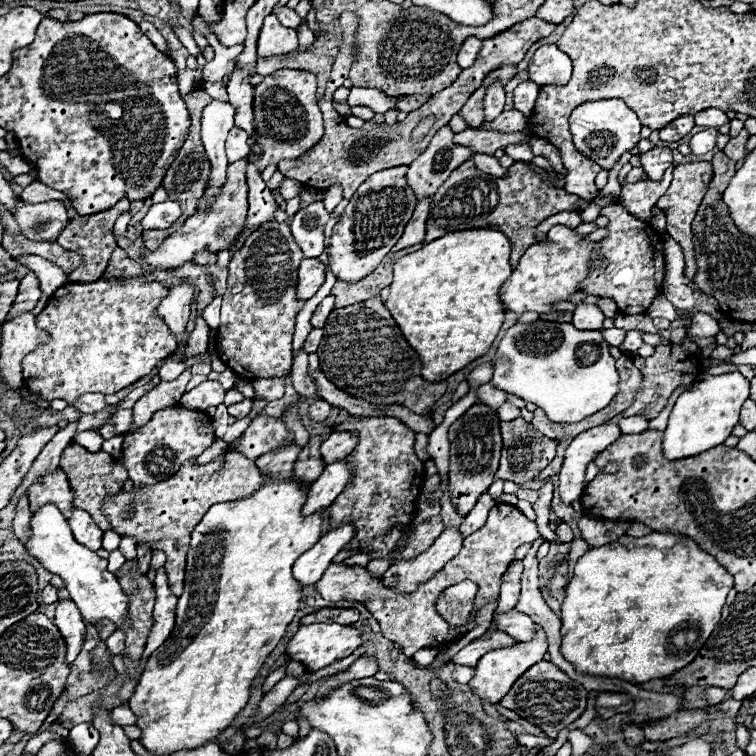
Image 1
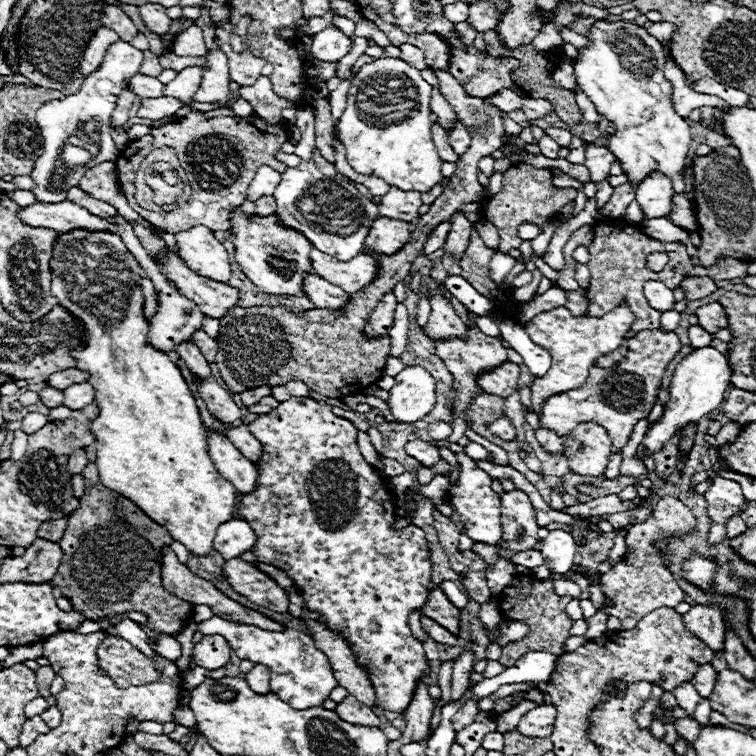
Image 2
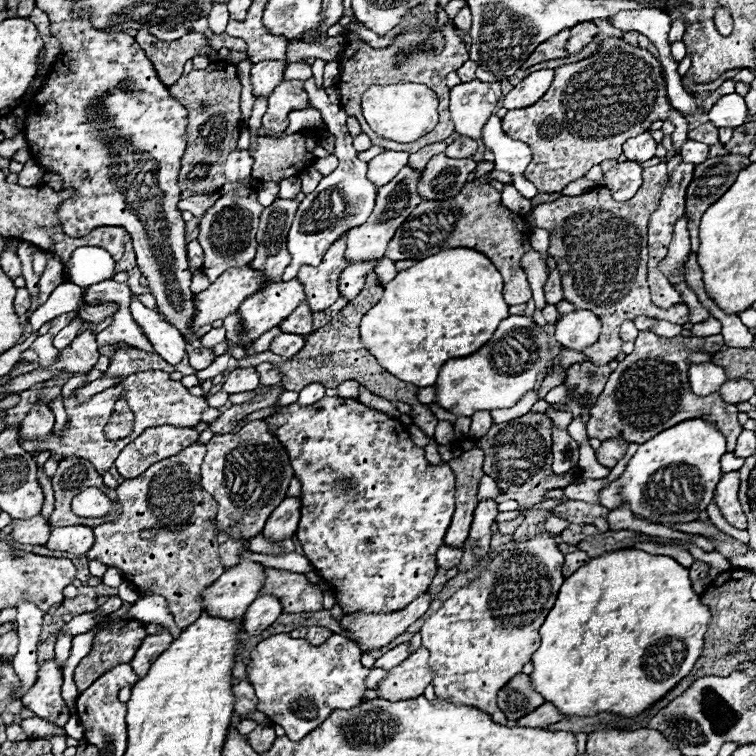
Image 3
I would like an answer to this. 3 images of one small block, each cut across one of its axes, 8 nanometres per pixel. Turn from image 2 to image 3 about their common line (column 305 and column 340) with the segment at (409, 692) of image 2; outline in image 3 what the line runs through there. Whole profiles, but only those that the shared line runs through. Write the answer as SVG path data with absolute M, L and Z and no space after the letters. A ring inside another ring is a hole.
M324 396L312 406L298 406L288 404L282 412L272 414L266 418L274 426L274 434L282 438L282 444L288 450L294 476L302 482L302 518L296 530L296 536L304 548L304 556L312 562L314 570L328 582L330 590L338 596L340 608L344 614L352 614L362 610L366 612L382 612L382 610L402 610L406 602L412 602L418 594L426 592L434 574L436 574L436 550L444 544L444 534L450 526L450 518L454 514L454 474L448 464L430 466L424 458L424 450L418 448L406 430L406 426L398 418L390 418L388 414L368 408L360 404L356 398L340 398L340 396Z

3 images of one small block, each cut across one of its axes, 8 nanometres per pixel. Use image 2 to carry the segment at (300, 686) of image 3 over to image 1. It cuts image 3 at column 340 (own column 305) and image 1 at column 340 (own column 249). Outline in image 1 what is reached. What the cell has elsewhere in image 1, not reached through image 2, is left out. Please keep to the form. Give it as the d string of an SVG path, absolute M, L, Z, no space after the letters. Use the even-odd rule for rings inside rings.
M308 624L300 626L288 642L288 654L300 660L310 672L316 672L336 660L350 656L362 638L356 628L342 624Z

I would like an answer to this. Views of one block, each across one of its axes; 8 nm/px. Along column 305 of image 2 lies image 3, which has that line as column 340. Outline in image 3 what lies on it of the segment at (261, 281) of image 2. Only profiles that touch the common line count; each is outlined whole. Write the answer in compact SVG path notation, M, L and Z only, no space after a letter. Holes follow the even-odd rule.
M342 234L338 238L338 242L334 242L328 248L320 266L316 266L316 268L302 266L298 270L298 280L306 288L306 302L310 304L310 308L314 312L330 308L334 304L334 300L340 298L338 280L340 280L340 274L344 272L344 268L350 264L344 256L344 250L346 250L346 234Z

